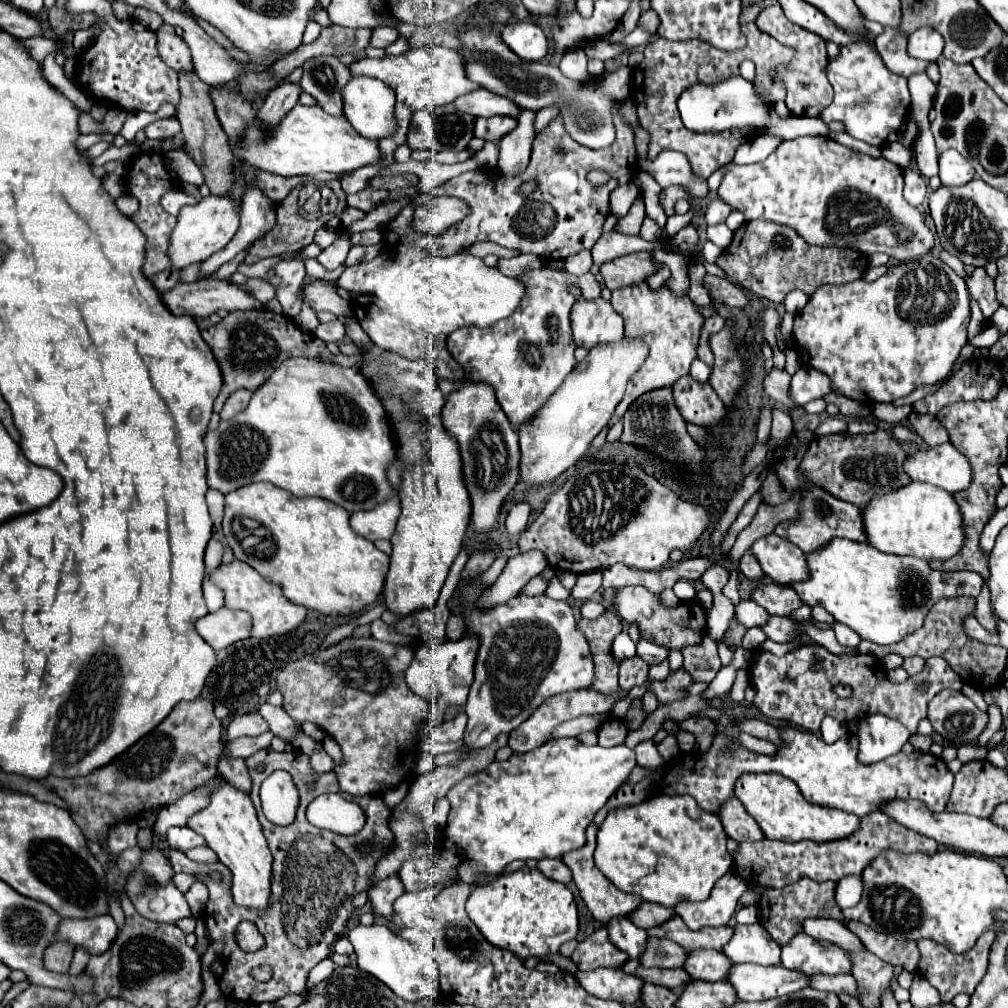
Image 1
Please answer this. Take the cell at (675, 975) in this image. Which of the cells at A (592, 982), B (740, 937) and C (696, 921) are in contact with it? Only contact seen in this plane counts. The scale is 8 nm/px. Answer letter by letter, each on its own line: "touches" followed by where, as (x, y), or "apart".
A: touches (633, 975)
B: apart
C: apart

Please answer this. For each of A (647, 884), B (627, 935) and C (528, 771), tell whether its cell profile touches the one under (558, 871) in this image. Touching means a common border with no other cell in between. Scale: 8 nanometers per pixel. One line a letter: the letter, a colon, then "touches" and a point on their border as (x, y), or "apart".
A: apart
B: apart
C: touches (549, 858)

